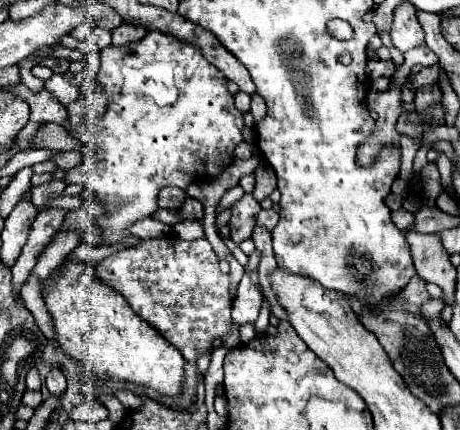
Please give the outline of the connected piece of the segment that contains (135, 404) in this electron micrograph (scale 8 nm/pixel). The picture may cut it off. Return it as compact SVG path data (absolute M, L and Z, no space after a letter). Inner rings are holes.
M119 391L117 399L123 403L125 409L139 409L143 405L143 399L137 397L137 395L133 395L131 391Z

